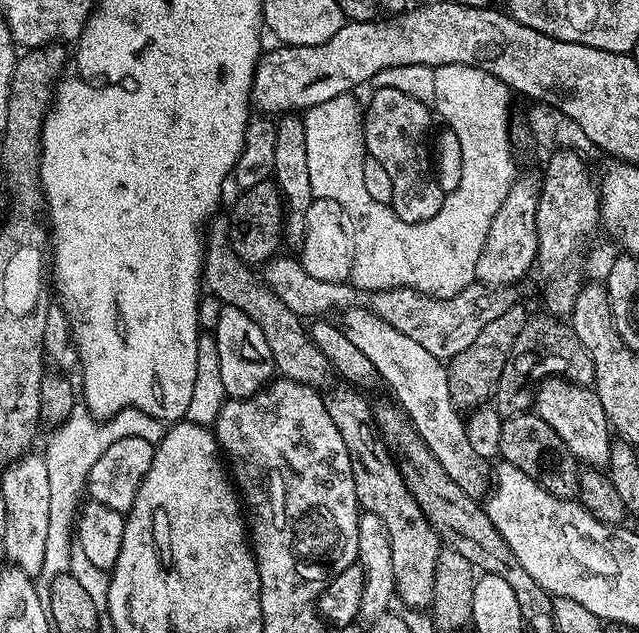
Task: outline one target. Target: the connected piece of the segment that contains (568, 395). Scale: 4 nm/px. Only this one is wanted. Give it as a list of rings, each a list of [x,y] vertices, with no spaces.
[[[545,377],[541,384],[536,384],[535,414],[543,421],[547,421],[547,425],[551,425],[555,433],[559,433],[563,445],[567,445],[574,459],[593,469],[604,468],[609,462],[611,428],[596,390],[572,379],[549,378],[553,377]]]

